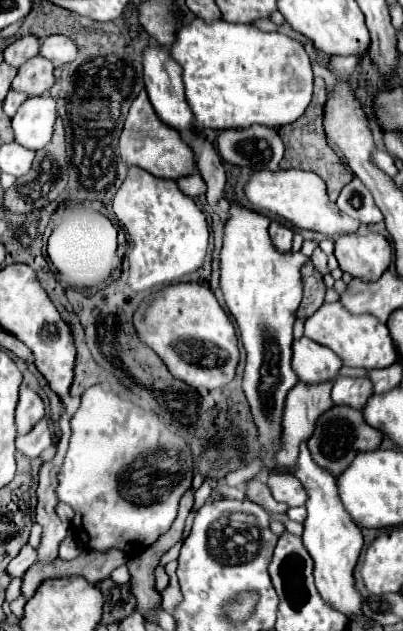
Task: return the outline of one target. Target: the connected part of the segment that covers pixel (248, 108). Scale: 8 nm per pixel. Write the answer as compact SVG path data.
M195 17L177 31L171 57L183 69L185 97L201 129L245 129L255 123L279 129L297 121L313 93L313 71L303 45L281 33L263 33L255 25L235 25L217 19L213 23Z

